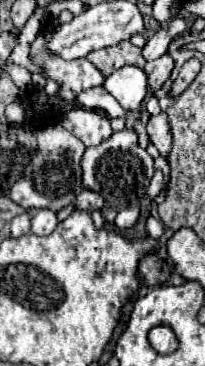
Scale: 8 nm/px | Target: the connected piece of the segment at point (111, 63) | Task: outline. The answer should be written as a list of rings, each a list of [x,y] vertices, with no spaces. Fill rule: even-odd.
[[[121,41],[113,47],[91,51],[87,59],[103,73],[103,77],[109,77],[113,71],[125,65],[141,65],[141,67],[145,65],[145,59],[141,59],[141,49],[131,45],[129,41]]]

